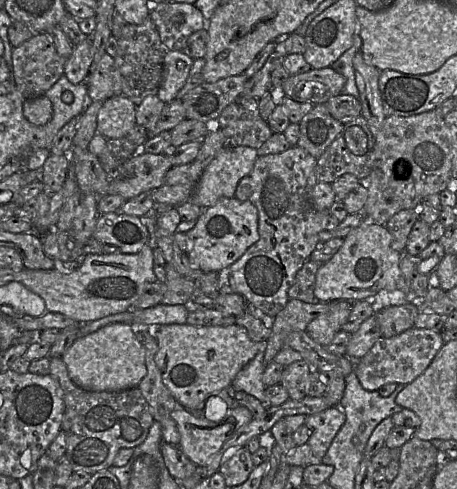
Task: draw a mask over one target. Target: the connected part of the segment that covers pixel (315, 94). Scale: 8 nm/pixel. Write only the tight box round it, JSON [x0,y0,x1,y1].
[282,66,345,103]

